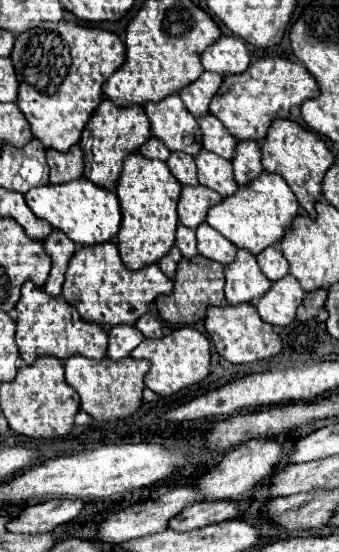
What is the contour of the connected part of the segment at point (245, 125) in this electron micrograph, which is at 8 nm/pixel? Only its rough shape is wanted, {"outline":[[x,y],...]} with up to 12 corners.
{"outline":[[273,56],[225,76],[209,110],[239,142],[317,98],[305,66]]}

